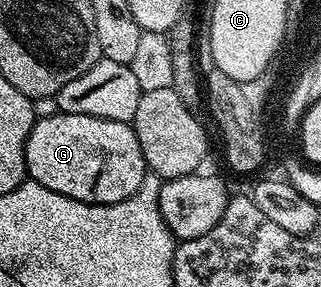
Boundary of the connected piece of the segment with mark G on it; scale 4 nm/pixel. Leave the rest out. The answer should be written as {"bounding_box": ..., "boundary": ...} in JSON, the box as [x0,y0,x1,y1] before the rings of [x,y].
{"bounding_box":[22,111,146,204],"boundary":[[[57,111],[56,115],[50,118],[39,118],[36,123],[32,125],[30,134],[24,143],[24,163],[22,168],[23,171],[28,171],[28,173],[26,173],[27,179],[46,186],[46,190],[54,190],[58,194],[66,194],[66,198],[74,198],[78,202],[86,202],[87,204],[113,204],[114,202],[122,202],[126,198],[133,196],[136,191],[139,190],[146,175],[142,147],[140,147],[138,138],[135,136],[135,130],[132,124],[114,122],[106,118],[94,118],[86,114],[66,114],[62,111]]]}

